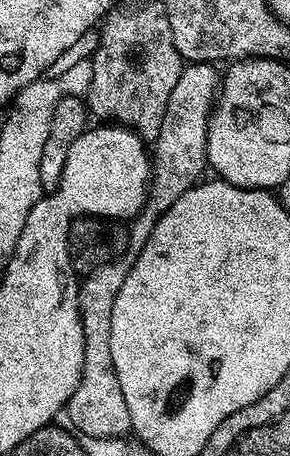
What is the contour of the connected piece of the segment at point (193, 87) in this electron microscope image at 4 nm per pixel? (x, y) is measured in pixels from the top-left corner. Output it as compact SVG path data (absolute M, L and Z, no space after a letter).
M188 63L185 66L170 93L170 101L166 101L162 129L150 151L152 177L148 180L148 196L139 213L131 216L132 228L128 231L124 252L113 254L108 262L98 265L79 280L80 324L85 337L84 368L78 389L74 389L68 402L66 416L73 423L71 426L89 439L119 439L132 430L130 409L126 409L126 401L114 373L114 361L110 357L110 309L114 309L114 297L118 297L122 281L126 281L134 261L138 261L138 253L142 253L142 245L146 245L150 233L154 233L154 225L158 225L162 213L166 213L166 209L170 209L182 193L201 182L203 175L200 174L208 167L208 116L212 114L222 82L218 71L216 75L216 69L210 63Z

